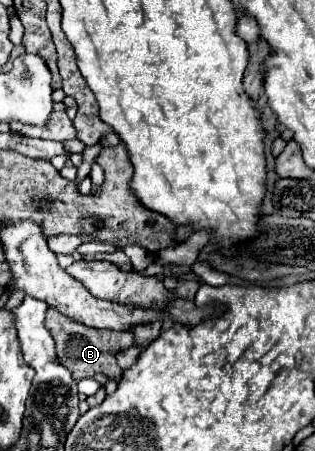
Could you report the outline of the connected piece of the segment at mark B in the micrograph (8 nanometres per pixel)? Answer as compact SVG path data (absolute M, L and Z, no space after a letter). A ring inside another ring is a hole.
M47 309L45 327L55 339L59 363L71 371L75 381L81 381L85 377L93 377L101 385L105 385L109 379L113 379L115 383L121 381L123 369L117 365L115 357L117 357L119 351L125 351L125 349L129 349L133 345L133 335L129 331L109 331L109 329L85 327L85 325L81 325L77 321L67 319L65 315L57 313L55 309Z

